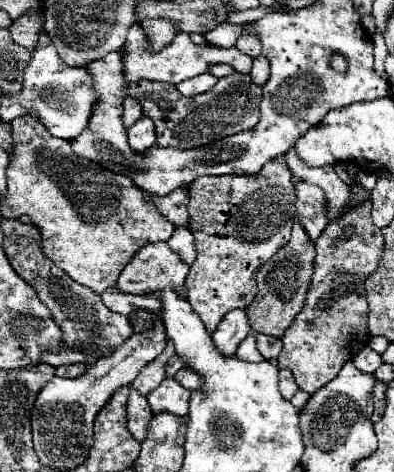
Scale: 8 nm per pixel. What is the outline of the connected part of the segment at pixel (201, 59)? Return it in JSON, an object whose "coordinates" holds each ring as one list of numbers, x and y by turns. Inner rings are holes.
{"coordinates":[[134,23,130,27,130,31,128,31,128,39,126,39,124,47,122,47,122,51,126,51,126,59,122,59,122,65,124,65,124,73,126,73,128,83,138,81,138,79,150,79,150,81,164,81,164,83,178,85,184,79,206,73,208,67,214,65,214,63,228,63,240,73,250,73,250,69,252,69,252,57,240,53,236,47,230,47,230,49,220,49,220,47,212,47,212,45,198,47,198,45,194,45,190,41,188,33,176,33,170,47,166,47,160,53,152,53,146,43,148,43,148,39,142,33,140,25]]}

